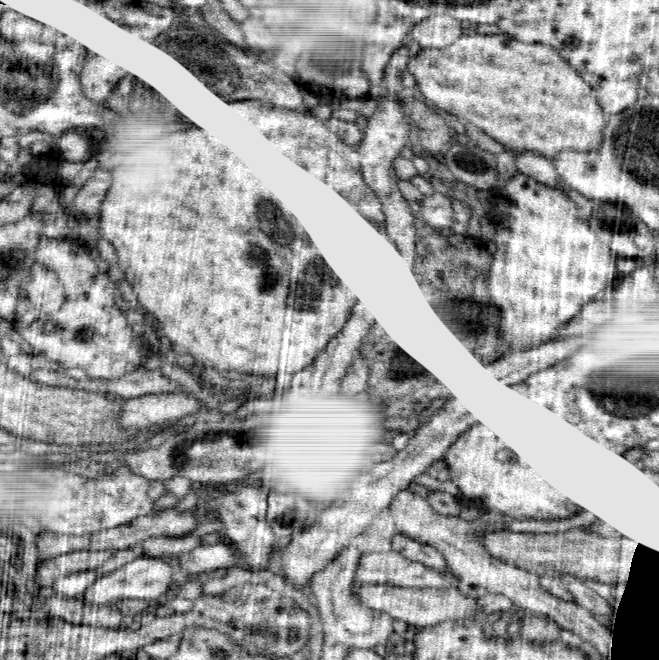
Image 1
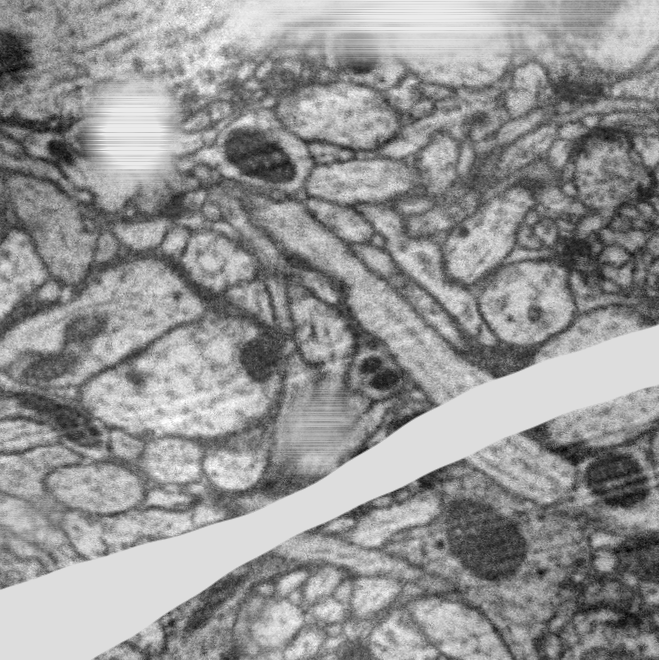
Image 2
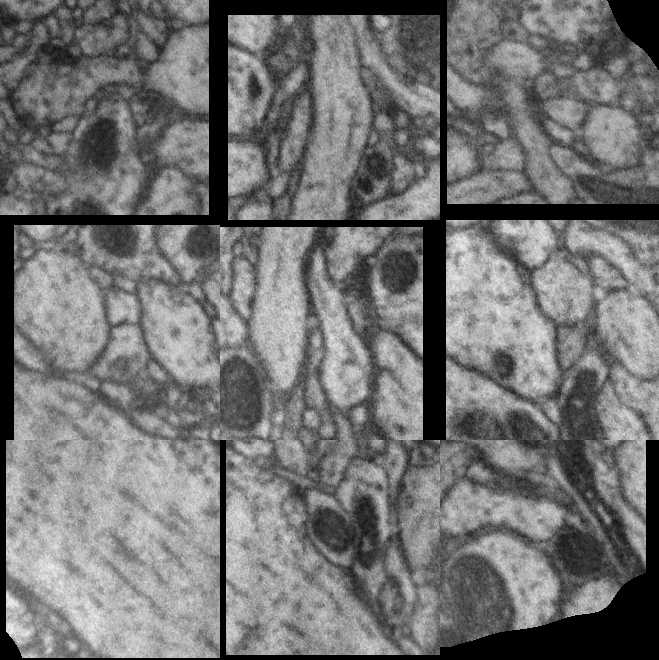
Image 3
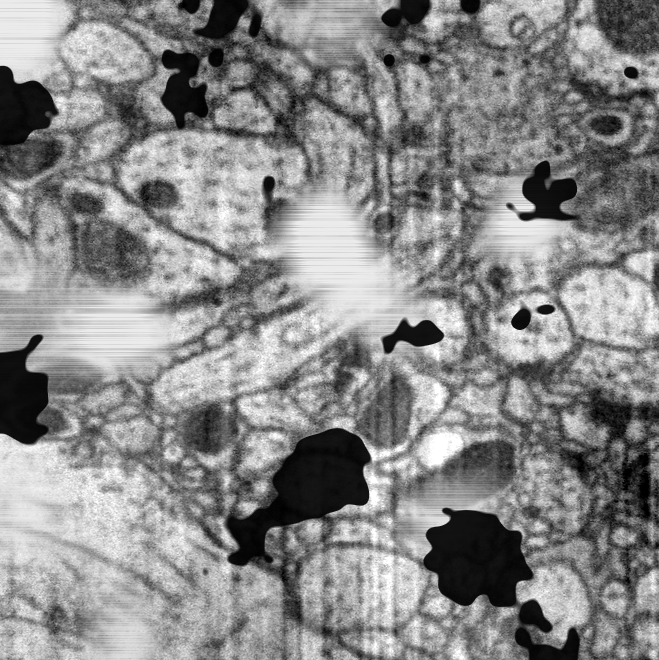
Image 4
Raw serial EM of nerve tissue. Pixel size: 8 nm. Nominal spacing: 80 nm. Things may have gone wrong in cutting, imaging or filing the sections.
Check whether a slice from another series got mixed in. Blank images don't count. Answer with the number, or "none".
1

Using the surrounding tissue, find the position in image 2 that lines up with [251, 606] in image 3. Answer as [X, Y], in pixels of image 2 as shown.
[82, 28]

